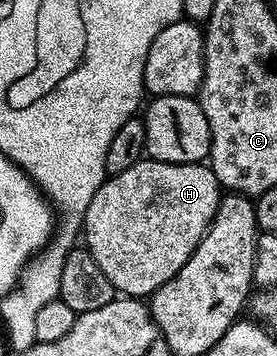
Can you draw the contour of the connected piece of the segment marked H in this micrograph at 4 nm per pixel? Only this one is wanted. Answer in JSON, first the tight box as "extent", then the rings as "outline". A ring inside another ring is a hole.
{"extent":[82,159,221,299],"outline":[[[144,159],[133,163],[129,171],[112,173],[103,186],[93,195],[93,203],[89,203],[87,214],[83,216],[82,236],[87,236],[86,249],[97,259],[97,267],[113,283],[116,294],[136,299],[150,298],[193,255],[193,251],[201,243],[215,218],[219,206],[221,186],[211,170],[210,164],[182,165],[181,163],[165,163]]]}

